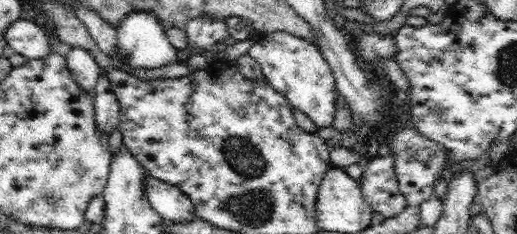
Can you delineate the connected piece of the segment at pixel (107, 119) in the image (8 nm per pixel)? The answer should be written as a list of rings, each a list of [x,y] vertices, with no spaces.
[[[102,72],[94,87],[93,100],[98,128],[100,128],[100,132],[110,135],[119,125],[120,105],[116,92],[110,84],[110,78],[106,76],[105,72]]]

